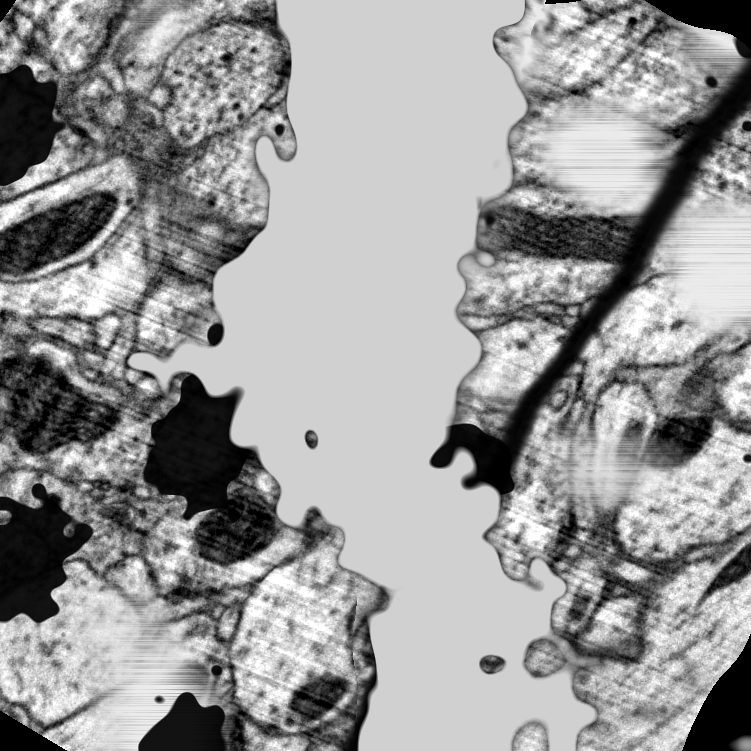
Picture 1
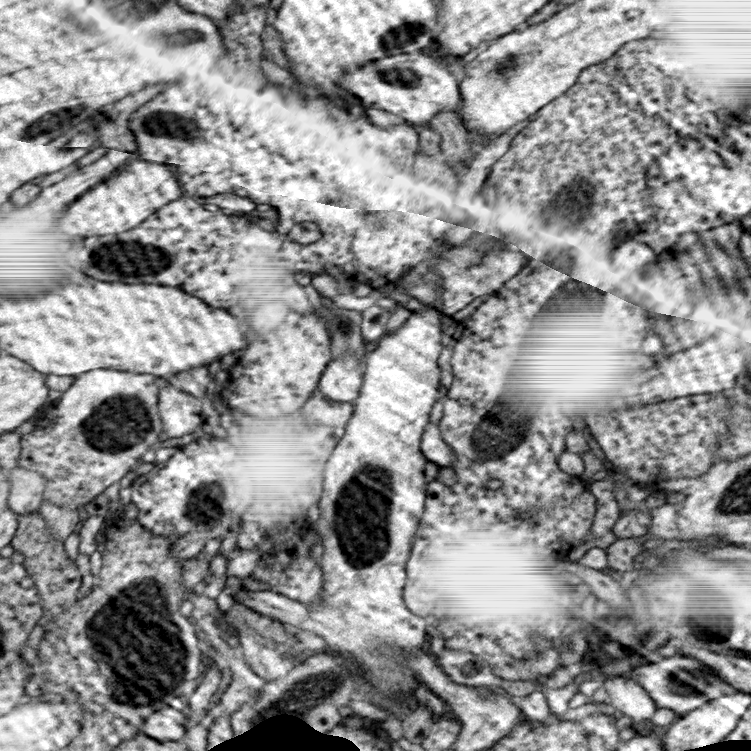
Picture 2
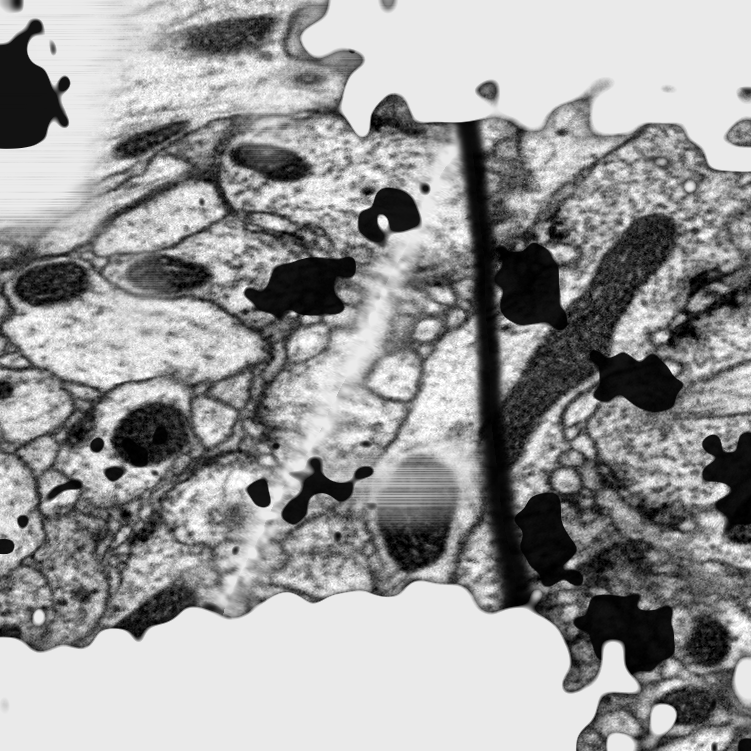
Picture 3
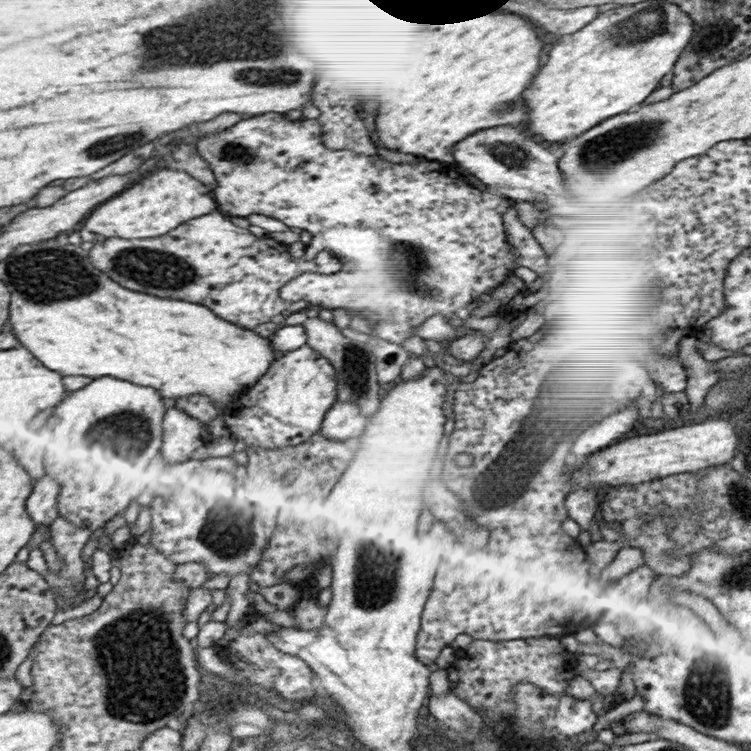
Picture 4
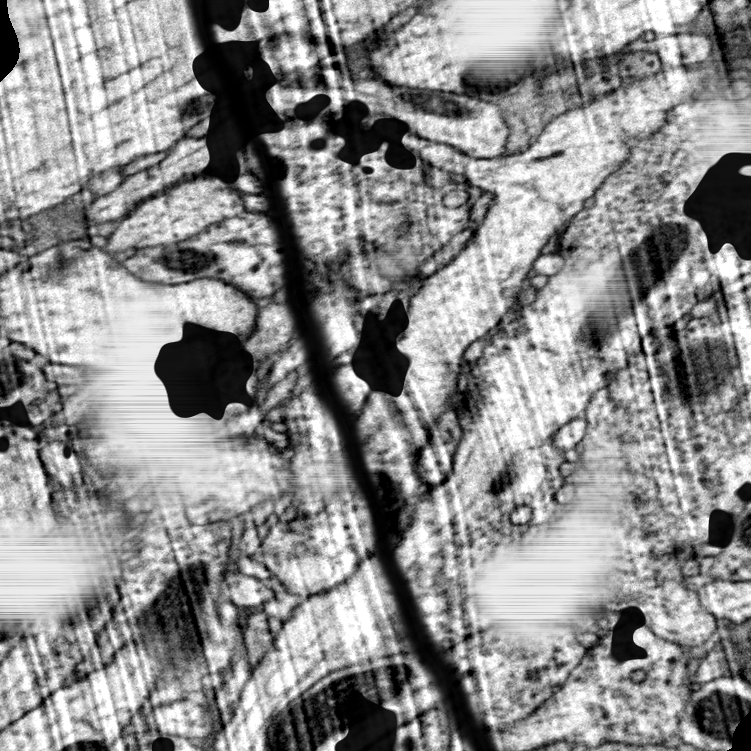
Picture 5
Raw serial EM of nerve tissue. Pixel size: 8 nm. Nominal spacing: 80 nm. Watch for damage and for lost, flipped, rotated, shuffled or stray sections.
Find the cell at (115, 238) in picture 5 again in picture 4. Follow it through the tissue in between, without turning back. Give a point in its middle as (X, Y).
(158, 206)

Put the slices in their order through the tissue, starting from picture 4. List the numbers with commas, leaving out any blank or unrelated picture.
4, 2, 3, 1, 5

